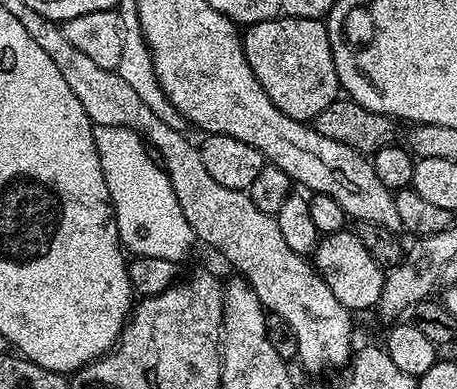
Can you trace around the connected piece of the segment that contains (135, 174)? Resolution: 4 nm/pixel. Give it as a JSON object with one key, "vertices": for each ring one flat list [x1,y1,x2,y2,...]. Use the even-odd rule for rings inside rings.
{"vertices":[[102,125,93,126,92,132,121,244,133,256,166,257,166,261,179,264,194,244,194,236,163,166,150,161,147,146,136,131]]}

